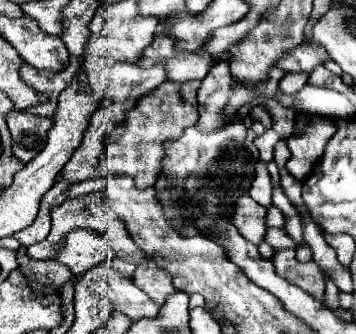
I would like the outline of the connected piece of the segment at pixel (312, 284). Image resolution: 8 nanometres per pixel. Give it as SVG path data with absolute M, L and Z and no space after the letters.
M290 248L290 250L278 250L272 264L276 266L276 274L280 274L284 280L300 286L310 296L316 296L318 290L320 290L320 296L324 296L328 276L320 270L320 266L314 260L298 262L296 250Z

